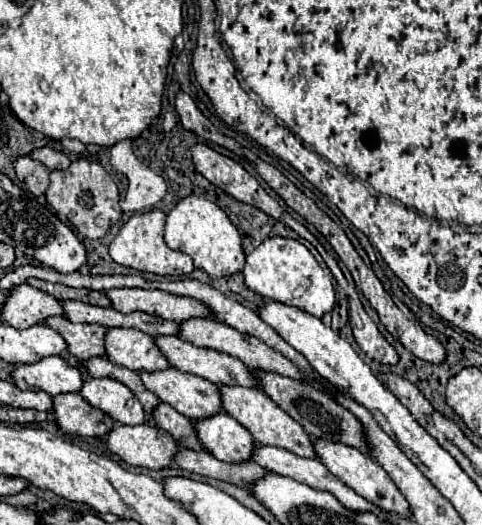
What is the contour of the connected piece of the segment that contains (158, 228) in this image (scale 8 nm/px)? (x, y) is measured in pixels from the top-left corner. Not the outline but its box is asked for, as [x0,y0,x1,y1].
[110,209,194,275]

